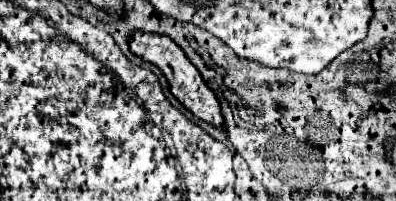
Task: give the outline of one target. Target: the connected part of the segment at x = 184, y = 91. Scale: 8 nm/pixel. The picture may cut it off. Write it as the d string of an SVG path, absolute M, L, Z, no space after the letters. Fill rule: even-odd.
M136 33L130 39L130 51L138 57L142 57L144 61L156 65L164 77L170 83L170 91L172 95L198 119L204 119L206 123L214 125L220 131L226 131L224 127L224 119L222 119L222 111L220 111L220 103L216 99L216 93L204 83L204 79L200 77L200 73L194 69L194 65L188 61L188 57L184 55L184 51L180 51L180 47L166 35L156 35L156 33Z

